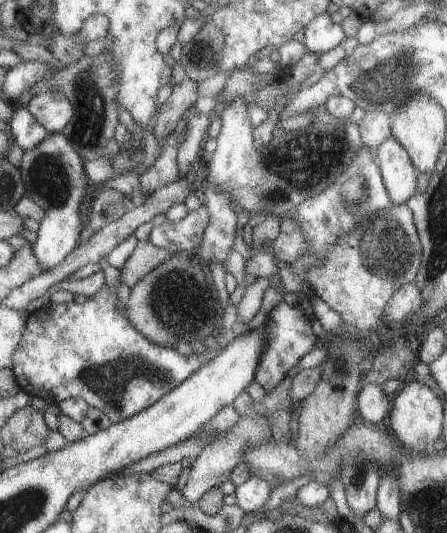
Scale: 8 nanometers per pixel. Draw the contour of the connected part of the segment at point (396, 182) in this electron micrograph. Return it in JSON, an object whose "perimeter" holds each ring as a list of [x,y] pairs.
{"perimeter":[[[392,135],[388,136],[384,142],[380,142],[373,151],[373,161],[378,165],[378,172],[384,184],[384,190],[388,193],[388,198],[393,205],[404,204],[412,195],[416,193],[416,175],[414,166],[410,162],[406,151]]]}

